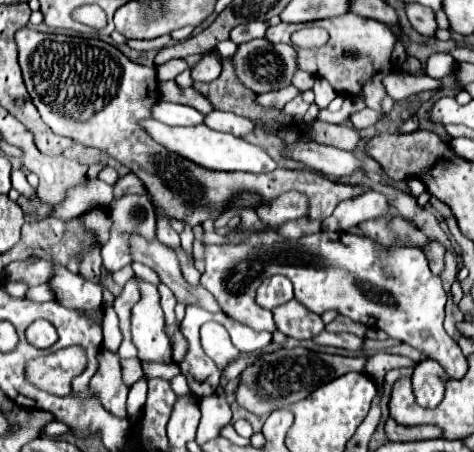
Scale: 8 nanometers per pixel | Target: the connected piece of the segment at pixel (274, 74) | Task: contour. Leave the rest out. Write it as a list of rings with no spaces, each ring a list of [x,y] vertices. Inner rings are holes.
[[[256,38],[238,46],[236,54],[230,58],[238,80],[250,88],[252,92],[270,92],[292,84],[292,76],[296,74],[296,50],[290,44],[272,44],[266,38]]]

